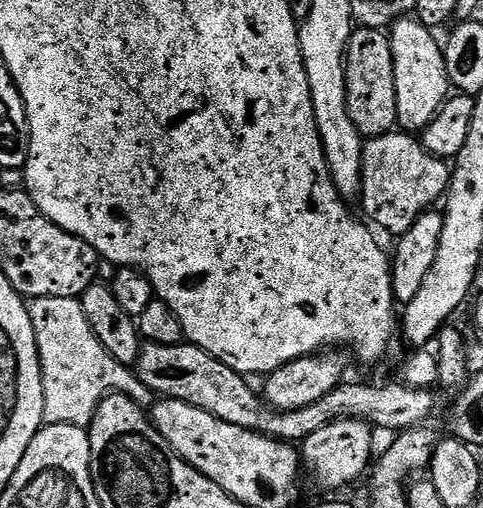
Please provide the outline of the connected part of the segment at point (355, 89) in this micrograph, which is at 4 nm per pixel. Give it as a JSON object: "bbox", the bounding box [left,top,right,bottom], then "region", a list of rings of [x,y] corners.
{"bbox":[346,28,398,138],"region":[[[355,28],[346,47],[346,107],[363,138],[383,136],[398,125],[394,60],[390,38],[381,28]]]}

